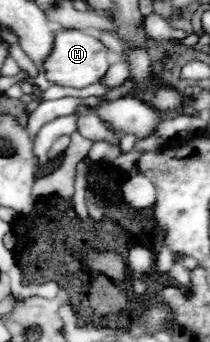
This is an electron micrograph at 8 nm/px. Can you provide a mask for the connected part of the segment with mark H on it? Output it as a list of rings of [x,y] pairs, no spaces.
[[[66,29],[56,35],[54,51],[50,53],[50,57],[44,63],[44,71],[46,71],[46,77],[50,83],[62,85],[62,87],[76,87],[76,89],[88,87],[92,83],[102,83],[108,67],[110,67],[108,47],[92,33],[84,33],[84,31],[76,31],[76,29]]]

